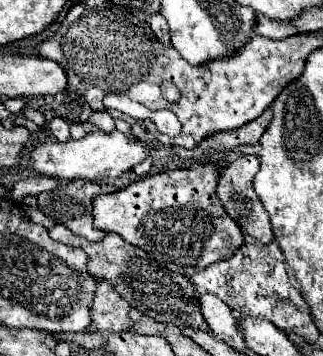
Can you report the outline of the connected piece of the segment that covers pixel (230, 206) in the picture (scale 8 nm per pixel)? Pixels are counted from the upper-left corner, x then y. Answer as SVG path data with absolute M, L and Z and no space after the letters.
M241 156L237 158L235 162L231 162L223 172L221 172L221 178L219 178L219 186L217 186L217 196L219 200L223 202L225 210L229 212L231 218L237 220L241 232L259 242L259 244L271 244L273 242L273 232L271 232L271 222L269 222L269 214L267 210L263 208L263 204L259 202L259 196L255 194L253 190L253 178L259 170L259 160L257 156Z

